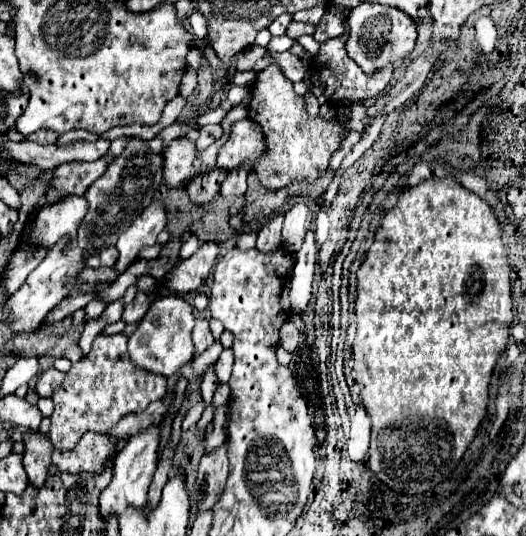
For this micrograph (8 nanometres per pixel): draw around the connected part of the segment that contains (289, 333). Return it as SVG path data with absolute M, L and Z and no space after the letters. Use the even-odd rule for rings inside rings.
M288 319L280 329L280 345L288 352L294 353L300 344L300 330L292 319Z

